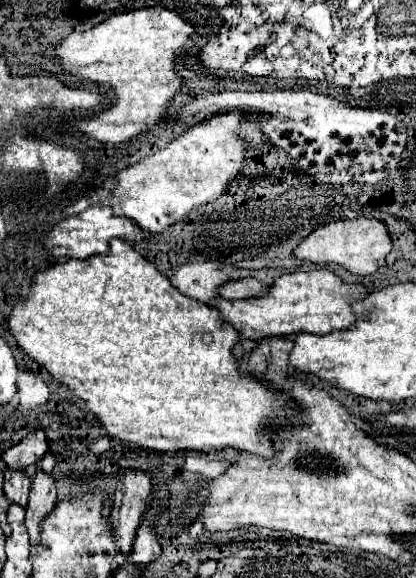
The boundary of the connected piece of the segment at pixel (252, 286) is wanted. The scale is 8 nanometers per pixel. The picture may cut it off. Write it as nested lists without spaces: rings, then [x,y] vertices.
[[[244,278],[244,280],[232,280],[226,282],[220,290],[218,296],[236,300],[236,298],[250,298],[250,296],[262,296],[266,292],[266,286],[258,282],[256,278]]]

